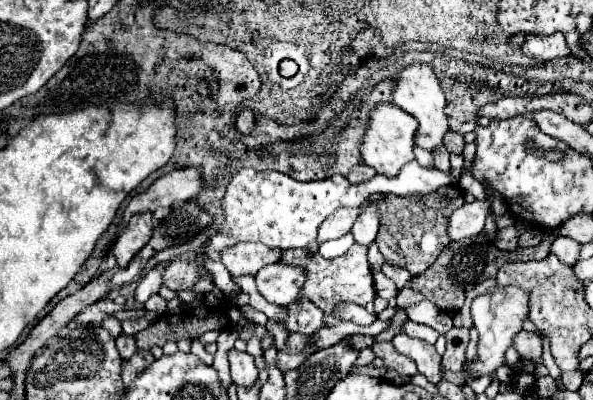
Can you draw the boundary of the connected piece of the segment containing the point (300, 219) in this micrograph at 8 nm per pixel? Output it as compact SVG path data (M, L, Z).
M450 153L450 171L440 171L436 167L422 167L418 165L418 161L410 161L406 163L406 167L400 169L398 175L394 177L386 177L386 175L374 175L370 181L364 181L364 183L358 183L358 185L352 185L344 175L334 175L334 177L328 177L328 179L322 179L322 181L296 181L280 171L254 171L254 169L238 169L234 175L232 175L232 181L226 189L226 195L222 199L222 209L226 211L226 223L224 227L212 235L212 239L206 243L206 253L202 257L198 257L198 265L202 265L202 261L206 257L212 257L212 259L220 259L218 253L226 247L232 247L240 241L260 241L268 247L278 247L278 249L302 249L306 247L308 243L316 241L316 235L318 235L318 227L320 223L334 211L334 209L340 209L340 207L346 207L346 205L352 205L352 207L358 207L362 205L362 201L376 193L376 191L392 191L394 195L412 195L412 193L432 193L440 187L446 187L446 185L452 185L456 179L460 179L462 175L462 167L464 167L466 159L462 153Z

